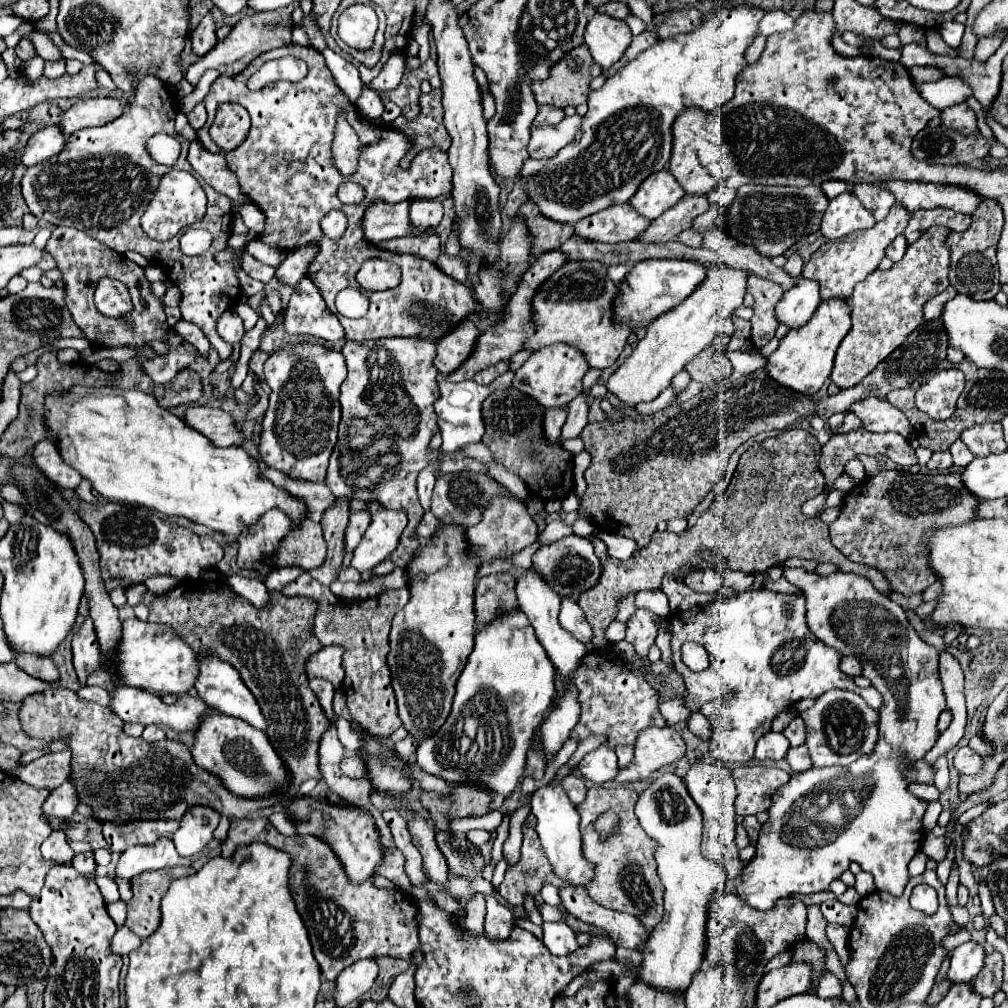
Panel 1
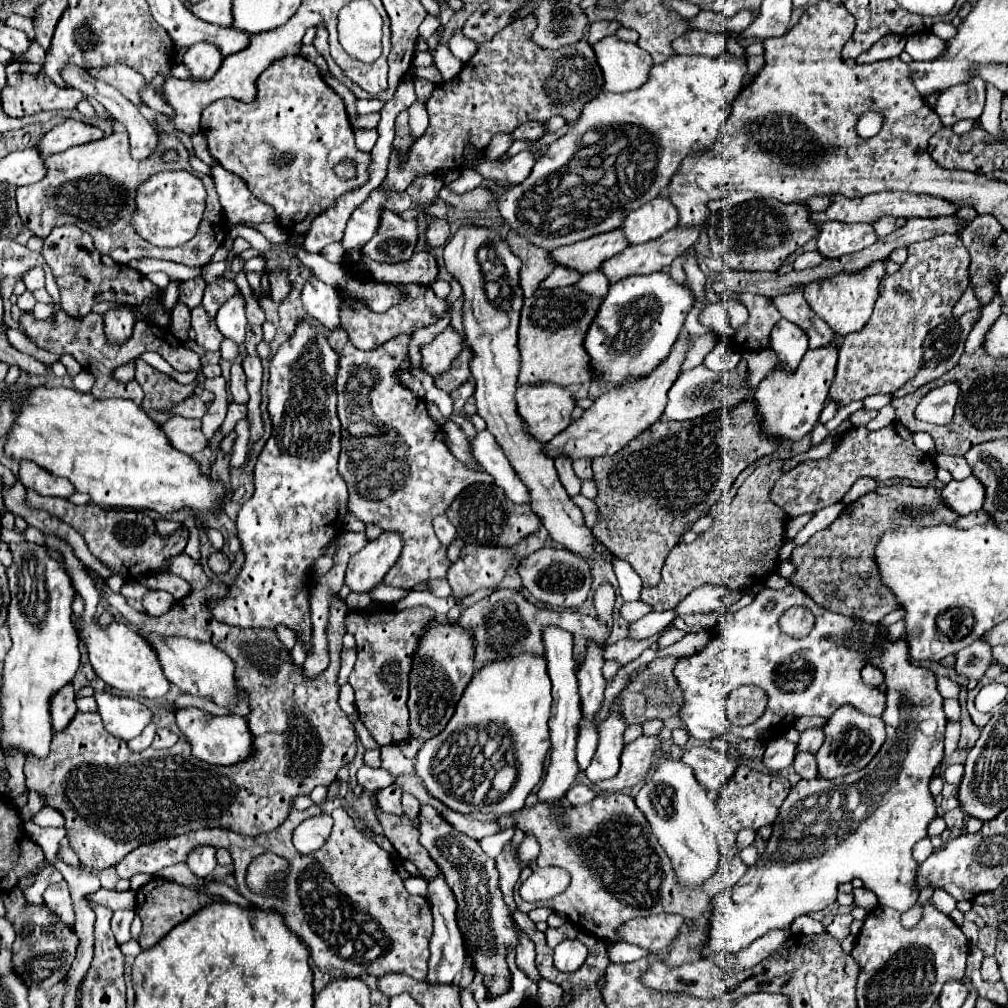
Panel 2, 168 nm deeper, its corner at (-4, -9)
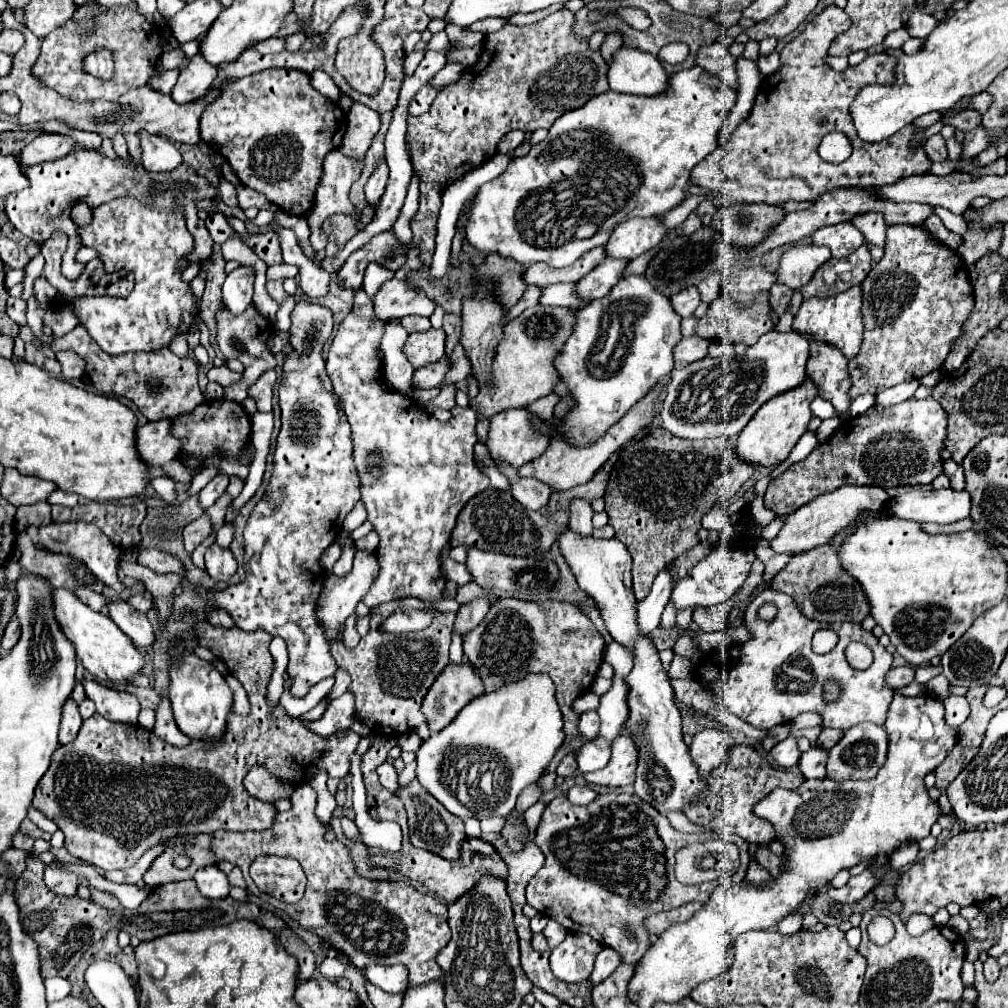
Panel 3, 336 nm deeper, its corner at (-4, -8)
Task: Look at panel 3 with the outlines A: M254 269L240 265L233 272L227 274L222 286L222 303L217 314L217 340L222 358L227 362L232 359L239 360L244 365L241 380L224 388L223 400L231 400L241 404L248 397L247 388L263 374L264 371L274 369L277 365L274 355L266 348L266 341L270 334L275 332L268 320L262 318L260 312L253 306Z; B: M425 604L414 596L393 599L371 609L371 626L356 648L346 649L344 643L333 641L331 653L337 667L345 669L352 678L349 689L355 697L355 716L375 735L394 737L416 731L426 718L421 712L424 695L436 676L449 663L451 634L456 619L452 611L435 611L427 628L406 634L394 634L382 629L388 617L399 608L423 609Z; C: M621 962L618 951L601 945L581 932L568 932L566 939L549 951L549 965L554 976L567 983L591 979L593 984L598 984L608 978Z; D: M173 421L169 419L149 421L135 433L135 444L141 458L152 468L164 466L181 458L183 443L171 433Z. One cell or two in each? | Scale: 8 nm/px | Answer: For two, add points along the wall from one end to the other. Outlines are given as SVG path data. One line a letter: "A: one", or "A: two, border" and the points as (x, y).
A: two, border (252, 305), (249, 305), (237, 315), (223, 307)
B: one
C: two, border (604, 946), (597, 954), (588, 976), (589, 978)
D: one

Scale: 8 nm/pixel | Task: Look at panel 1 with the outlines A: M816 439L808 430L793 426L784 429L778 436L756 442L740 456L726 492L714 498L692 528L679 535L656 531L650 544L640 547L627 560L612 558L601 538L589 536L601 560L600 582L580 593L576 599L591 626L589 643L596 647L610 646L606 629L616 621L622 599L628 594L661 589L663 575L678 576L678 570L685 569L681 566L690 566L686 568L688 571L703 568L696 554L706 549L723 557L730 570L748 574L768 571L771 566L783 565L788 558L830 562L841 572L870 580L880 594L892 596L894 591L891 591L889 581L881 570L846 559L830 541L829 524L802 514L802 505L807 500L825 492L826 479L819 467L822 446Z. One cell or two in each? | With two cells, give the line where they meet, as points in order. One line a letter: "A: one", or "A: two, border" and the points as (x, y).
A: one

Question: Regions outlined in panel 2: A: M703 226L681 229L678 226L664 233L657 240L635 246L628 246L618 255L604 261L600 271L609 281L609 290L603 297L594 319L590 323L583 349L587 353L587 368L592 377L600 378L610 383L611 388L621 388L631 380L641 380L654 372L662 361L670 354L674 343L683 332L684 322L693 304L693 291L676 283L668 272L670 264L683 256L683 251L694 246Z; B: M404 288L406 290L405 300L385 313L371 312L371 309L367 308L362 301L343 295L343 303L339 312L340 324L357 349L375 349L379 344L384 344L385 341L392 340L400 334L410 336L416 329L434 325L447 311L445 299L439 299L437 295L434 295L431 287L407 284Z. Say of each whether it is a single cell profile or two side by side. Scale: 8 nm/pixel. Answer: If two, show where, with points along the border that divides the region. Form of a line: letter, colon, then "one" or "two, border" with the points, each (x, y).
A: two, border (667, 270), (656, 270), (647, 274), (637, 273), (609, 285)
B: one

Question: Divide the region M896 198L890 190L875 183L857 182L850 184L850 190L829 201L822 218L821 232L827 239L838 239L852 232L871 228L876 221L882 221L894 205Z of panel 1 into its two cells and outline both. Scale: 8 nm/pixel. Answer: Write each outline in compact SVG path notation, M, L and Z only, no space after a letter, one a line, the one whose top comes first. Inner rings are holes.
M857 182L850 184L850 191L872 212L874 219L882 221L896 202L890 190L875 183Z
M849 190L829 201L821 232L827 239L838 239L871 228L876 221L872 212Z

